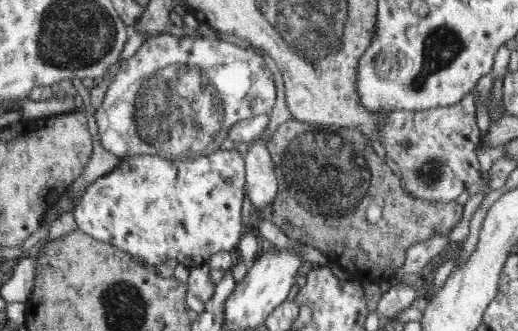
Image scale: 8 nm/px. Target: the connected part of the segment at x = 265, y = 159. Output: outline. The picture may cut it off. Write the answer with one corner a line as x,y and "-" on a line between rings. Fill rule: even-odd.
255,139
248,147
246,161
246,187
252,204
258,210
274,203
277,194
276,172
265,139

